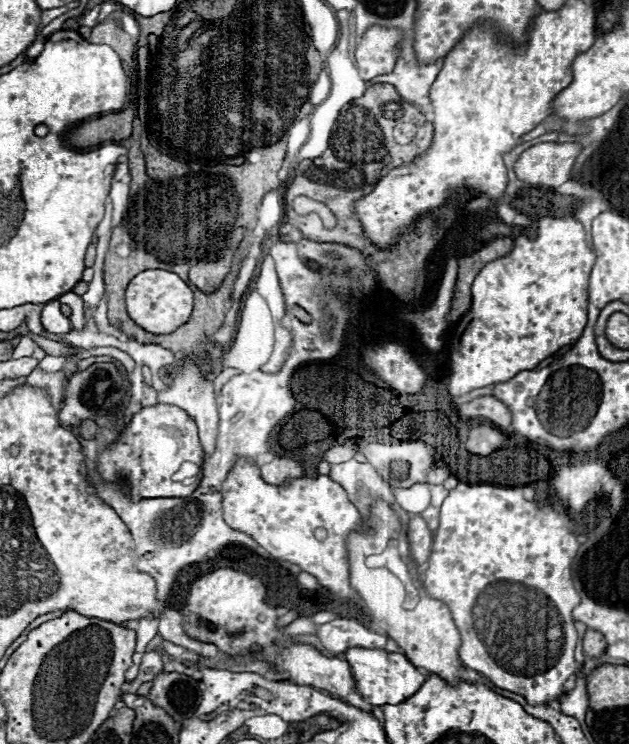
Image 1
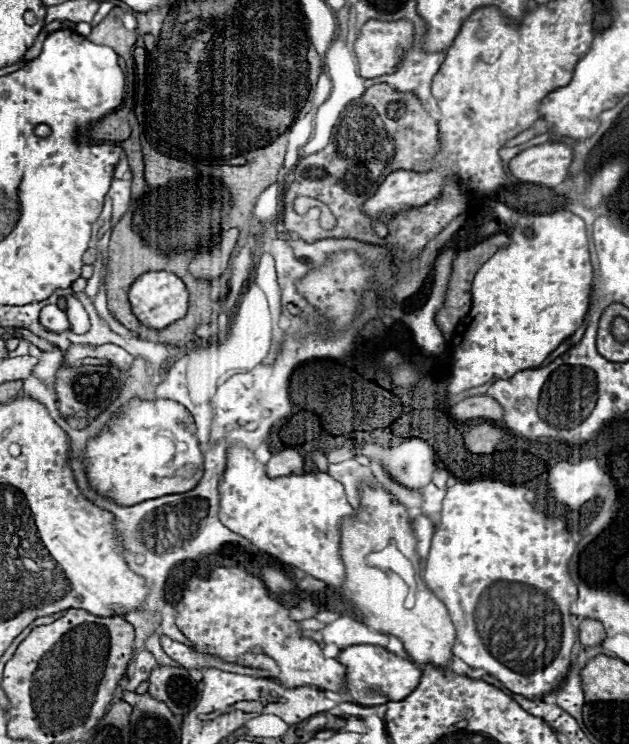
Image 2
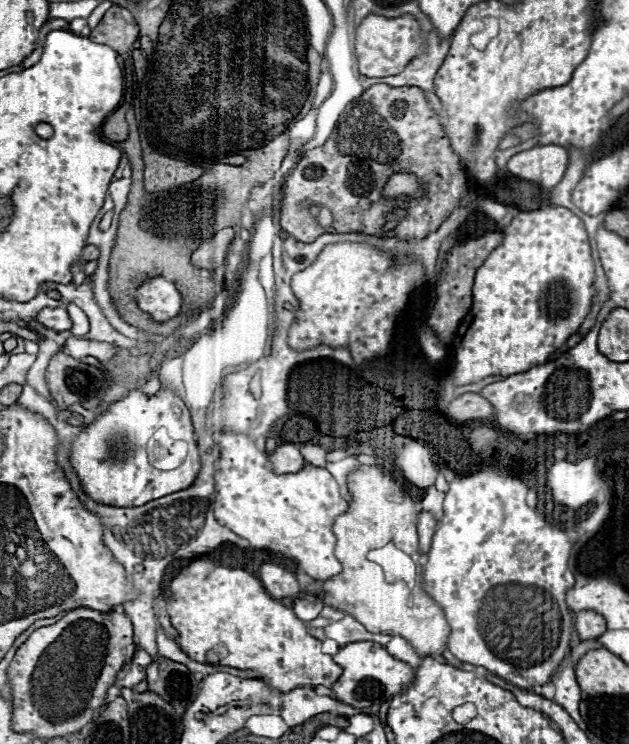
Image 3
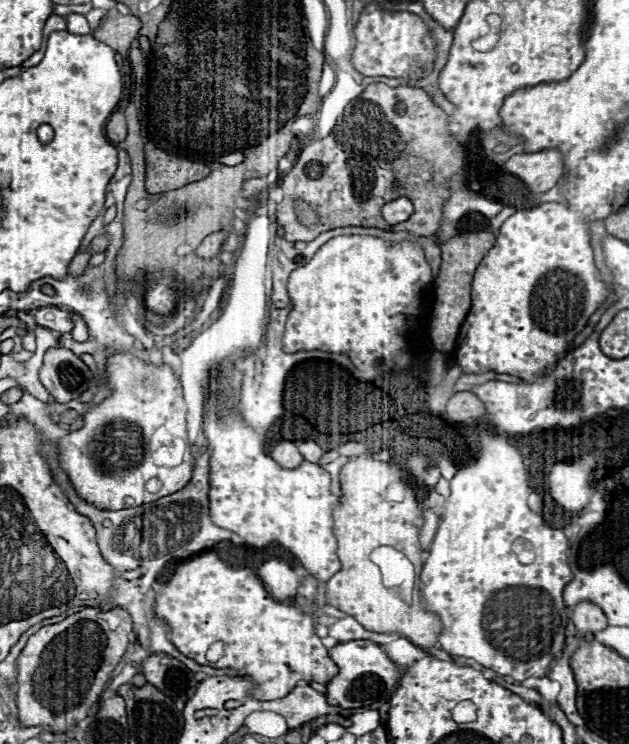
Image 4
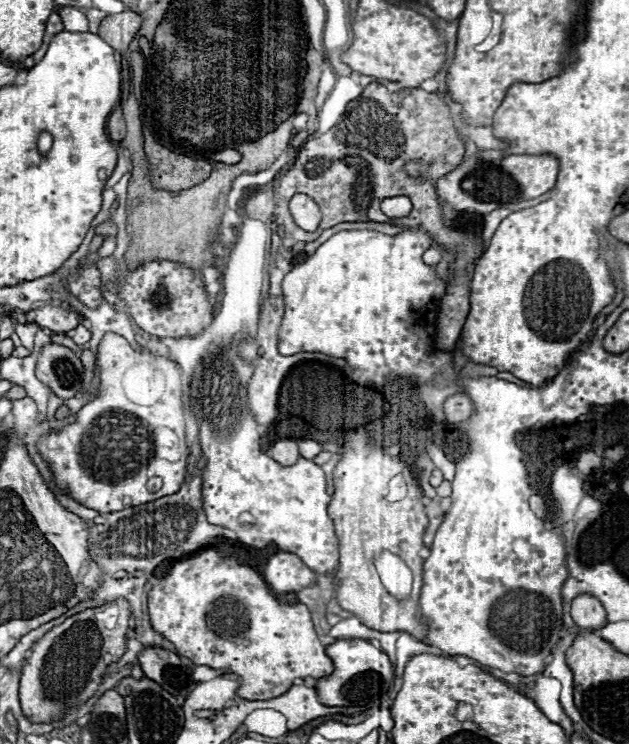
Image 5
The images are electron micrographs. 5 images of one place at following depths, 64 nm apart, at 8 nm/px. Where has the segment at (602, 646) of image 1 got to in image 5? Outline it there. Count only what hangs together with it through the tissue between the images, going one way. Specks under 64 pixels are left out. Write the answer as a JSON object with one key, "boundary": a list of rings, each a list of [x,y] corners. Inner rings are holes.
{"boundary":[[[582,594],[572,600],[572,620],[582,630],[600,630],[606,624],[606,612],[596,598]]]}

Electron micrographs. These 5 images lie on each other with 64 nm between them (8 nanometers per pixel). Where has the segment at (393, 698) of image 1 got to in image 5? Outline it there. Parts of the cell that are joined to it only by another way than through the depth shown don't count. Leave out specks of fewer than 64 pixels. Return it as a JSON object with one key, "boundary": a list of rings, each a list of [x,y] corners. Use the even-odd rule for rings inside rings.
{"boundary":[[[336,640],[326,646],[326,654],[334,662],[334,672],[318,680],[320,700],[328,706],[366,706],[380,700],[394,682],[394,668],[386,652],[372,646],[368,640]]]}

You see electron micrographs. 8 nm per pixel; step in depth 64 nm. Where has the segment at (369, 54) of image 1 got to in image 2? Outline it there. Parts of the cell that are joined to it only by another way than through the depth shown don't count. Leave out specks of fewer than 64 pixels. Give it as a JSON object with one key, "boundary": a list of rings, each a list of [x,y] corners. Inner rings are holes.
{"boundary":[[[368,20],[354,46],[358,64],[360,64],[360,74],[364,78],[378,78],[378,76],[396,72],[396,66],[402,62],[402,54],[406,54],[408,46],[412,44],[412,36],[414,36],[414,28],[410,22]]]}

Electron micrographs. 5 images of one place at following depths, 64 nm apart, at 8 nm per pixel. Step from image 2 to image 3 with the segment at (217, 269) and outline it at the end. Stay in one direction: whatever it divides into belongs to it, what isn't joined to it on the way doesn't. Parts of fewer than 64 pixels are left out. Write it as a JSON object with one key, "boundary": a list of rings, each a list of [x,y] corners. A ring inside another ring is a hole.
{"boundary":[[[224,228],[220,232],[216,232],[212,238],[204,240],[200,244],[200,248],[192,254],[192,264],[196,268],[204,268],[204,270],[216,270],[216,268],[224,266],[232,240],[234,240],[234,228]]]}

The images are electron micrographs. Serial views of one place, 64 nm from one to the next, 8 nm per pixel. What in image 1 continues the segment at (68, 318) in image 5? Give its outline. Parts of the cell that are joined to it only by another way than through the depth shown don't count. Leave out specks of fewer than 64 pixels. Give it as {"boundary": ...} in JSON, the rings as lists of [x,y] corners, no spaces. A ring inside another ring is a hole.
{"boundary":[[[52,300],[42,310],[42,326],[52,334],[66,334],[72,330],[70,320],[60,312],[60,302]]]}

